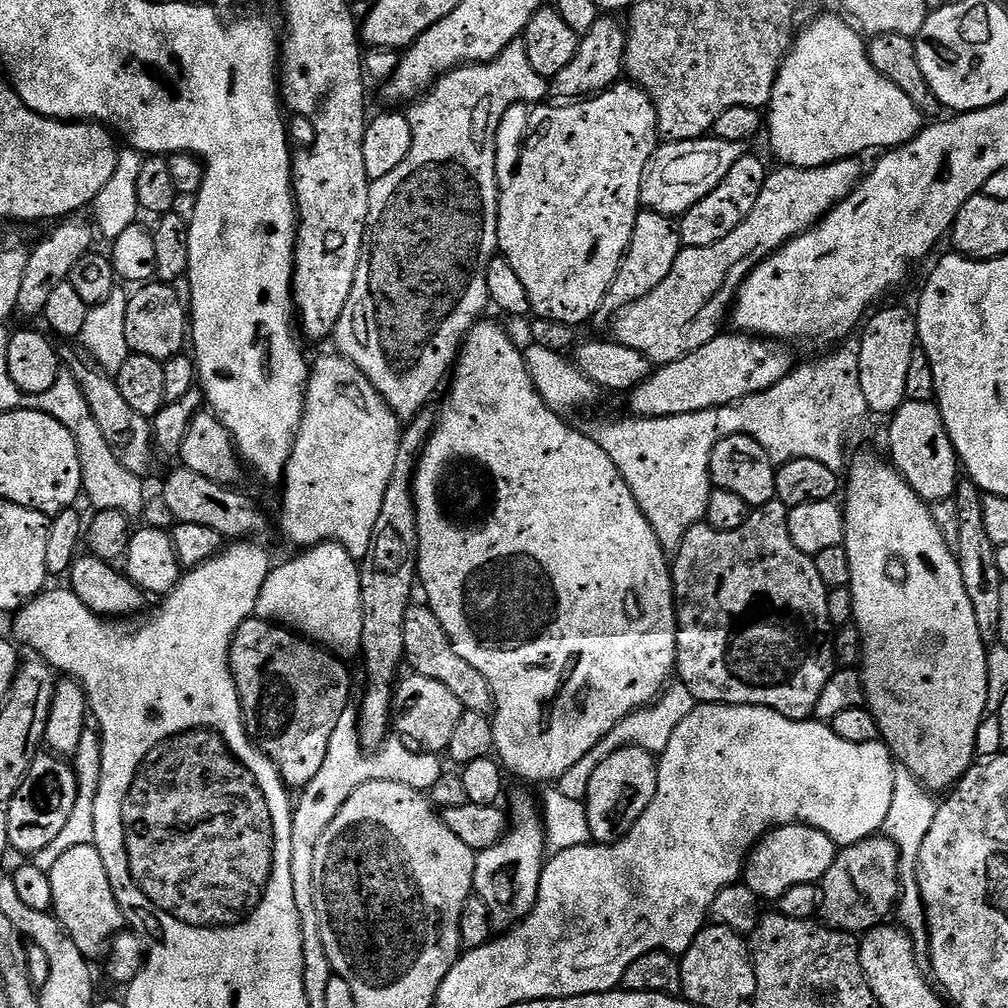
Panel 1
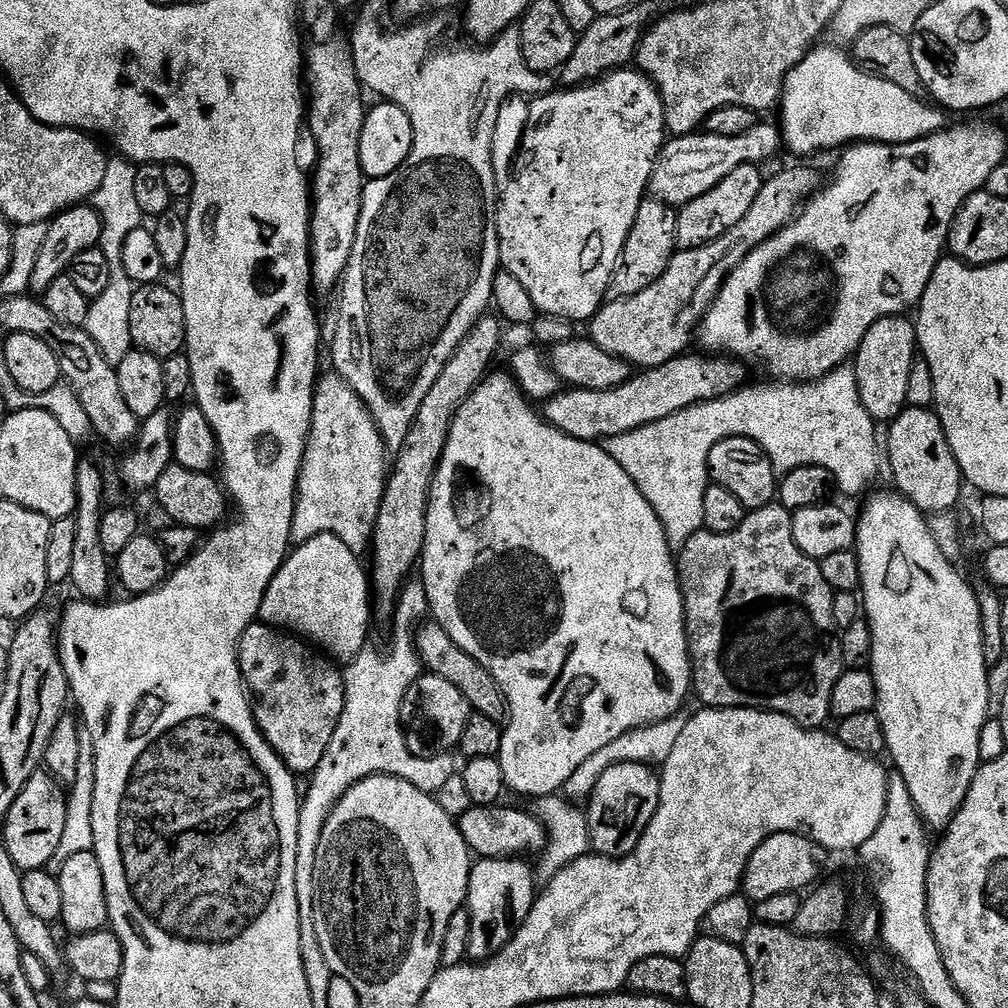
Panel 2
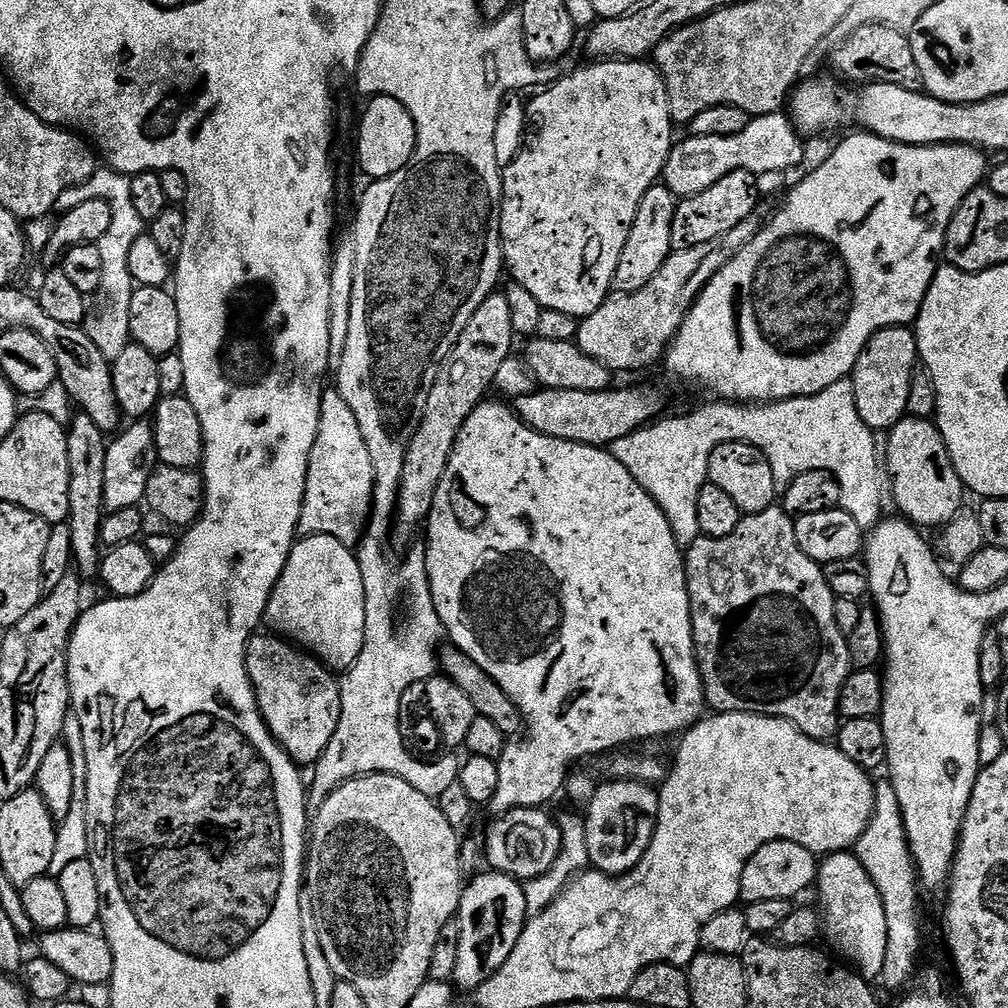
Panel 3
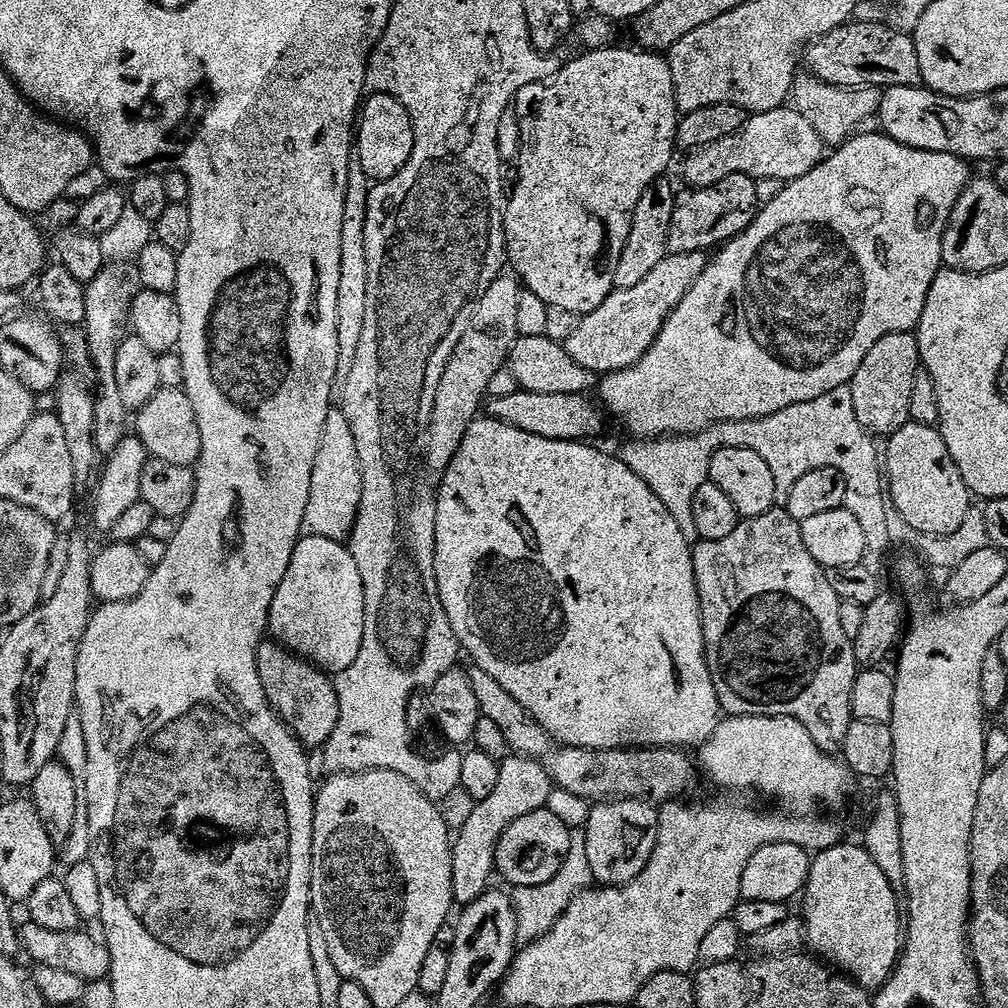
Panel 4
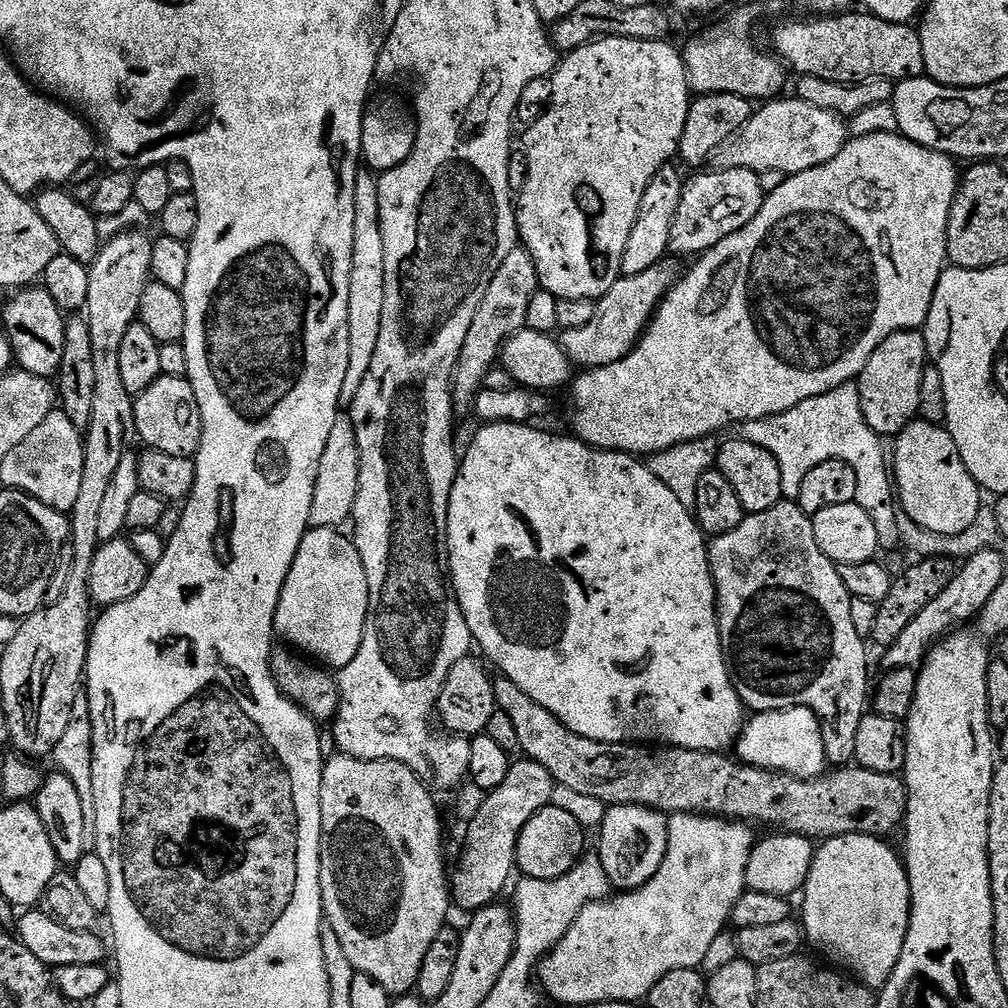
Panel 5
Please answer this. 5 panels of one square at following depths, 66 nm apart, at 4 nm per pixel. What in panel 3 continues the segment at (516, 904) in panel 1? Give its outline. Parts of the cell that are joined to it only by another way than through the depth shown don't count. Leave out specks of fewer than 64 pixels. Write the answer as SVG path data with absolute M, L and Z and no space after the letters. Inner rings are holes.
M484 870L484 873L476 877L473 882L471 879L464 891L460 893L458 919L462 926L462 939L458 944L458 966L454 984L457 989L475 990L481 988L498 970L502 970L506 958L510 958L510 950L514 950L514 946L518 946L518 938L522 934L524 925L530 919L524 884L502 872Z

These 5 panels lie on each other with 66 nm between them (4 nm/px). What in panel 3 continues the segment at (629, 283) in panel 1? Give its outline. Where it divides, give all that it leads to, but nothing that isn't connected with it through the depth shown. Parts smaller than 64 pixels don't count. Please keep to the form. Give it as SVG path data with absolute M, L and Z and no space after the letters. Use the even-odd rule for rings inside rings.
M657 182L650 190L646 190L646 195L642 197L642 206L638 206L634 226L630 226L630 238L626 238L618 270L612 279L612 287L617 293L642 290L642 286L646 286L646 282L650 282L650 278L654 278L654 274L662 270L666 258L674 251L672 231L677 203L677 196L662 182Z

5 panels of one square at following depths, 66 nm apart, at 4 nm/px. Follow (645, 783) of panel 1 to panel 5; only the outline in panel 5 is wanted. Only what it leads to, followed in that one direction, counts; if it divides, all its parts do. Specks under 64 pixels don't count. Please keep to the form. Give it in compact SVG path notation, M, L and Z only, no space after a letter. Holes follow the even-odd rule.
M614 804L605 812L600 820L599 867L617 893L635 892L656 873L665 852L667 829L661 815L651 809Z

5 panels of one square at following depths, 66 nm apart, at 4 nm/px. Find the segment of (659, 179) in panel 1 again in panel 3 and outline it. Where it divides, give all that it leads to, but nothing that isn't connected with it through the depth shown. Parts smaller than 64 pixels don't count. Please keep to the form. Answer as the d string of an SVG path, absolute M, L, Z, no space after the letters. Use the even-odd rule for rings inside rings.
M783 111L765 116L754 116L749 119L746 130L742 134L730 134L729 136L693 136L688 140L673 143L672 152L668 155L668 161L664 167L662 183L674 193L677 198L702 194L702 190L710 190L714 182L726 178L734 170L746 170L755 172L757 177L764 178L767 172L784 172L787 168L796 168L804 160L804 144L801 133L796 131L795 124Z

